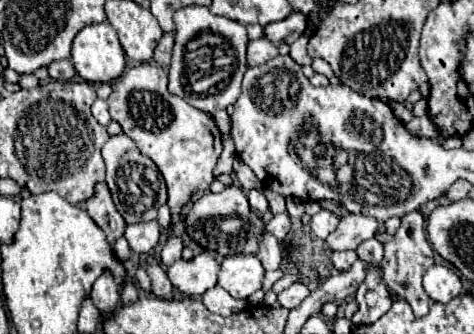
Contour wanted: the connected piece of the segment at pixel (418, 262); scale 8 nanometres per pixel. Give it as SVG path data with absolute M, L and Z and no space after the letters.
M412 211L412 215L404 215L402 225L396 231L394 239L384 243L384 257L380 261L384 283L388 285L390 291L394 291L398 297L402 297L410 303L416 317L424 317L428 313L430 301L432 301L422 287L422 275L426 273L426 269L430 269L434 265L434 251L426 239L424 225L426 223L424 223L422 211Z

